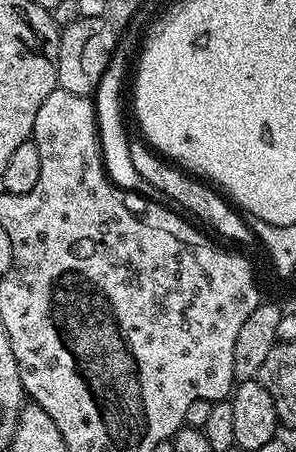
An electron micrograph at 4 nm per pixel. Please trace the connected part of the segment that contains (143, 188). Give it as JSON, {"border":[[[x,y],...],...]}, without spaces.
{"border":[[[116,54],[111,57],[109,66],[105,70],[98,88],[93,93],[95,119],[99,125],[99,147],[103,153],[103,167],[107,169],[107,176],[116,188],[125,192],[136,192],[138,195],[144,196],[145,199],[152,200],[153,203],[159,203],[166,210],[180,215],[200,234],[206,238],[210,237],[213,231],[208,222],[205,222],[195,211],[190,211],[189,206],[181,206],[181,202],[177,202],[177,198],[169,198],[169,194],[157,190],[157,186],[153,186],[153,182],[145,182],[145,178],[141,178],[141,174],[137,174],[137,170],[133,166],[133,158],[129,158],[131,140],[129,135],[127,136],[126,126],[123,125],[123,108],[119,105],[119,91],[123,88],[123,60],[121,56]]]}

